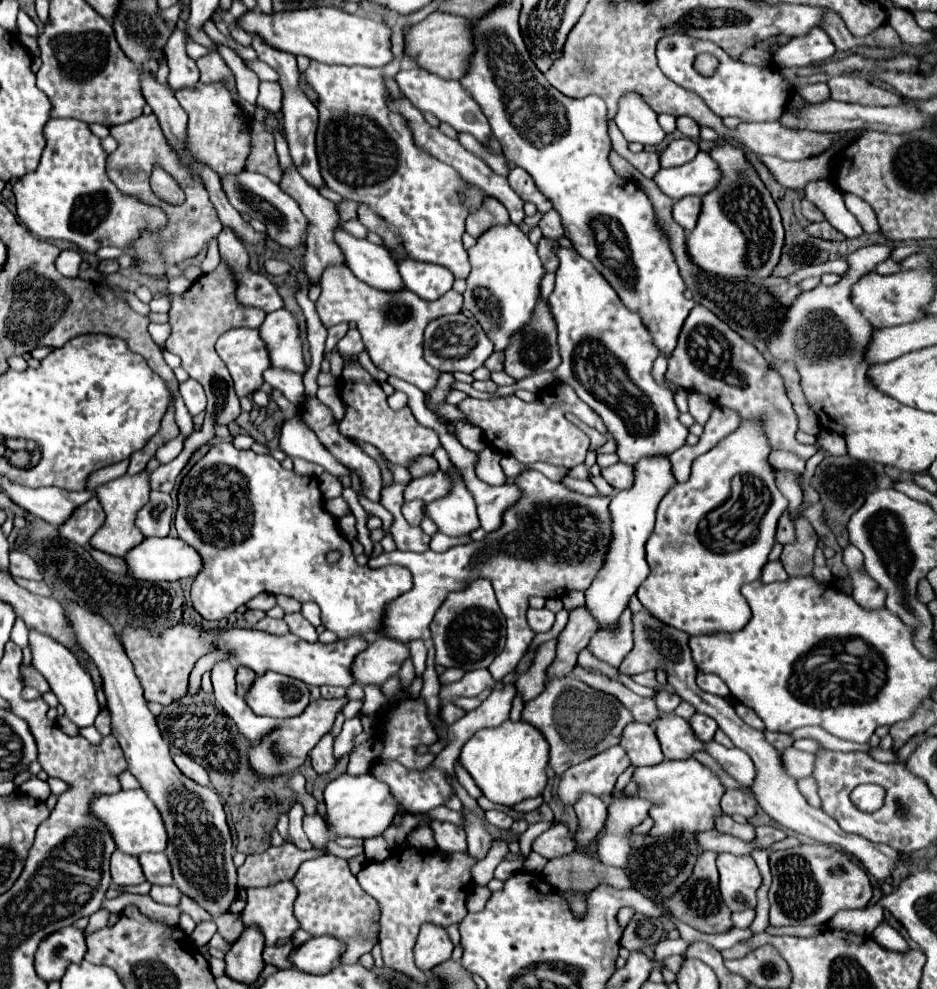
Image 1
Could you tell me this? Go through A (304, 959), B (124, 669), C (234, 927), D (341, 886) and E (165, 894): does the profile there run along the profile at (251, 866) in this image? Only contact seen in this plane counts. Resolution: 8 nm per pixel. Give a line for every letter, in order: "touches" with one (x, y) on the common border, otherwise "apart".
A: apart
B: touches (237, 878)
C: apart
D: touches (305, 861)
E: apart

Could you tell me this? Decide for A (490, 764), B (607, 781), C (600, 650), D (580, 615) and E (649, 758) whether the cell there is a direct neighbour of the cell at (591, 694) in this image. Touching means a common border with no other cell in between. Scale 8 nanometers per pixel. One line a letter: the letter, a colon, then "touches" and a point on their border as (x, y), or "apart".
A: touches (542, 735)
B: touches (588, 759)
C: apart
D: touches (558, 677)
E: touches (623, 731)

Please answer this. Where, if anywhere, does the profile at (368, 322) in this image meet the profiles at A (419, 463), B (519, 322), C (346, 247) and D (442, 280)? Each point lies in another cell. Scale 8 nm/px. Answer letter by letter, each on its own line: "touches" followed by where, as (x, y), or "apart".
A: apart
B: touches (462, 302)
C: touches (367, 283)
D: touches (422, 297)

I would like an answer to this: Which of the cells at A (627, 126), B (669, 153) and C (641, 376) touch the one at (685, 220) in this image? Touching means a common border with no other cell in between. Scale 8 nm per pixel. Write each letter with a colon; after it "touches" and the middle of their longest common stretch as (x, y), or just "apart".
A: apart
B: apart
C: apart

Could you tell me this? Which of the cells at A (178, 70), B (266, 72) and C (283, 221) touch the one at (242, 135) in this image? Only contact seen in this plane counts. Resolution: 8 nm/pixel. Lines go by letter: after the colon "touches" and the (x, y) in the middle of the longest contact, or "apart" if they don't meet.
A: touches (188, 87)
B: apart
C: touches (232, 173)

